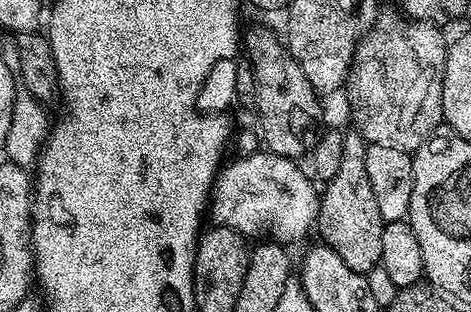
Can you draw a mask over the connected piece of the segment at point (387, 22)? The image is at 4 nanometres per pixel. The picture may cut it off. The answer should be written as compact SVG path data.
M385 18L380 22L380 30L376 35L358 38L346 78L345 91L347 90L347 100L351 103L351 114L355 118L354 125L368 144L393 146L393 150L414 154L430 136L440 131L444 123L443 75L449 40L439 32L442 31L436 25L418 18Z

